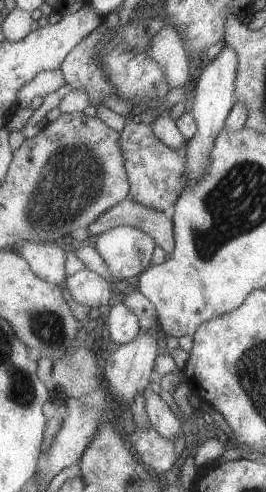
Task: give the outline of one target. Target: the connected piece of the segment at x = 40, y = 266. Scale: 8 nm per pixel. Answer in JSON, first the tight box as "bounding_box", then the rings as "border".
{"bounding_box":[17,241,68,286],"border":[[[26,241],[23,244],[19,244],[17,248],[19,254],[27,259],[27,262],[30,263],[31,269],[34,273],[42,278],[48,283],[55,283],[56,285],[64,286],[67,280],[68,272],[66,271],[67,264],[67,255],[68,252],[65,252],[63,248],[59,248],[57,245],[52,245],[52,243],[32,243]]]}

